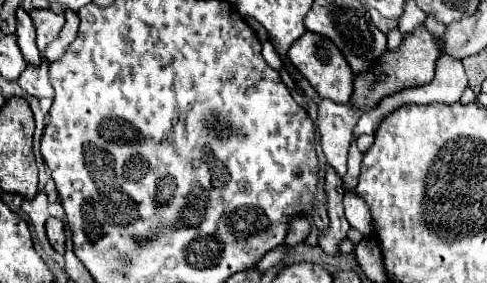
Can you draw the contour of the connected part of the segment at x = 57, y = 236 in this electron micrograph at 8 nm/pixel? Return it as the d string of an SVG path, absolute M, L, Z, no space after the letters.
M51 217L51 219L47 221L45 229L47 229L47 237L49 237L49 243L53 245L53 249L55 249L57 253L63 255L63 251L65 251L65 233L63 233L63 223L61 223L59 219L53 219L53 217Z

